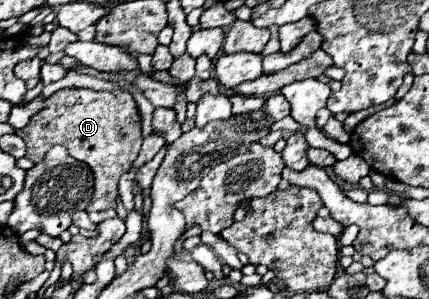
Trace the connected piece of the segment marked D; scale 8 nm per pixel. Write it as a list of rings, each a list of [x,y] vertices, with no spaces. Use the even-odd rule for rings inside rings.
[[[64,88],[46,100],[46,108],[16,134],[26,142],[30,158],[38,164],[54,144],[64,144],[72,158],[86,162],[94,172],[94,194],[86,208],[108,210],[118,206],[118,180],[130,170],[142,144],[141,118],[130,92],[94,92],[84,88]]]

